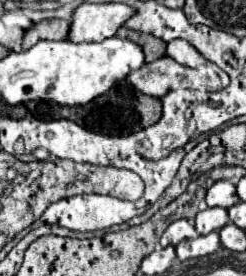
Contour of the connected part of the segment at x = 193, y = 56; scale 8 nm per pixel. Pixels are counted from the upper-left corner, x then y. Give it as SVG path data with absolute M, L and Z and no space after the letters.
M183 39L169 41L169 43L167 43L167 55L169 55L171 59L175 59L177 63L181 63L181 65L185 65L185 67L193 67L193 69L205 63L203 55L201 55L193 45L189 45L189 43L183 41Z

